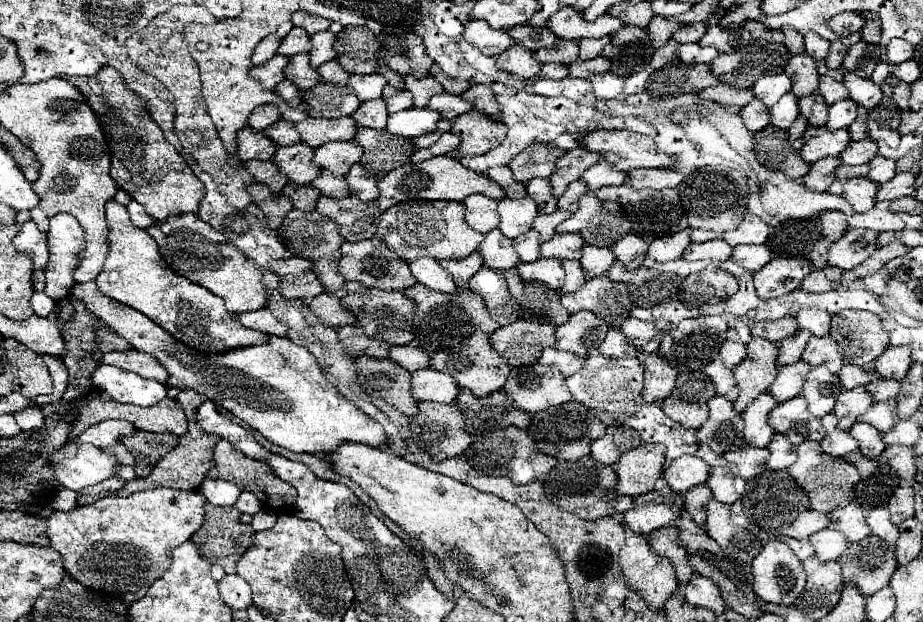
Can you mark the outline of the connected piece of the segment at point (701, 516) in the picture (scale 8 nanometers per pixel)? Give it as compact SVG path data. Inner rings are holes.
M700 483L696 487L692 487L688 493L686 493L686 503L684 503L684 509L690 513L690 517L698 523L698 525L704 525L706 523L706 507L708 507L708 501L712 499L712 491L706 483Z

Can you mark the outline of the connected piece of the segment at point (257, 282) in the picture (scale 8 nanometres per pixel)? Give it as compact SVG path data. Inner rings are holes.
M188 213L182 217L170 217L164 223L152 225L148 233L156 239L162 257L178 275L222 297L226 301L228 311L246 313L246 311L258 311L268 305L270 291L262 283L262 269L256 265L256 261L244 255L232 243L228 243L220 231L212 229L198 215Z

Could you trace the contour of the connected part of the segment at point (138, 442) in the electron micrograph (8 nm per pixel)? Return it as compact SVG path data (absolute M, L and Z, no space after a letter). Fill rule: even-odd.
M134 431L120 439L136 457L136 477L148 477L160 457L170 453L178 445L178 437L172 433L148 433Z

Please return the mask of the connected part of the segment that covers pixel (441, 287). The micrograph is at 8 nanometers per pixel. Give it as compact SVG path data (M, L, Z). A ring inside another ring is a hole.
M418 257L416 261L410 263L410 271L418 283L422 283L434 291L446 291L446 293L456 291L456 285L454 285L450 273L432 257Z

